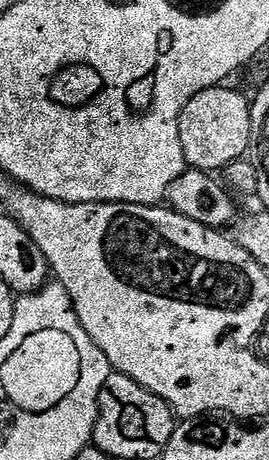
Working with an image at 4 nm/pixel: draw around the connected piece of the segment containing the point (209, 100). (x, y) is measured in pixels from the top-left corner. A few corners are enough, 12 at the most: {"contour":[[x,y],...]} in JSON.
{"contour":[[203,89],[178,123],[185,162],[215,174],[252,143],[252,103]]}

